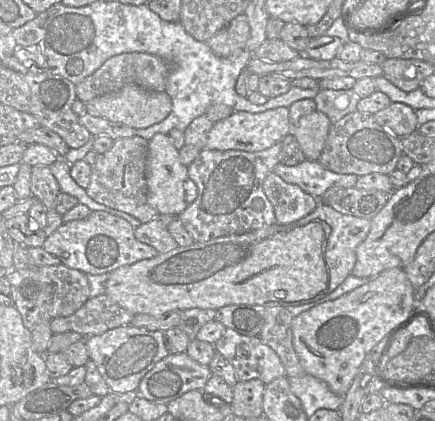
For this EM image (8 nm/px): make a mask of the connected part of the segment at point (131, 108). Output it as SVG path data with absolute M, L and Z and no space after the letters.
M126 84L117 91L97 96L85 103L91 116L105 118L132 128L147 128L161 122L171 112L172 101L166 91L151 91L136 84Z

